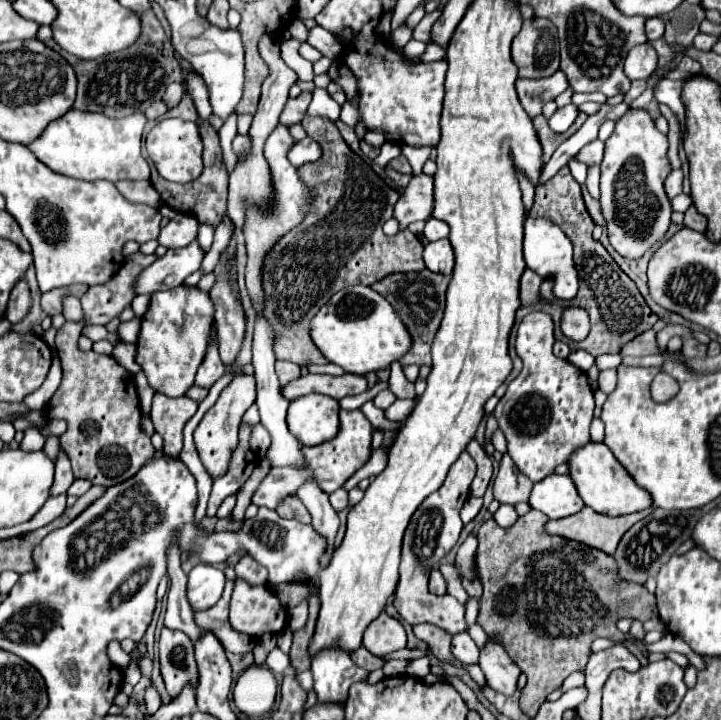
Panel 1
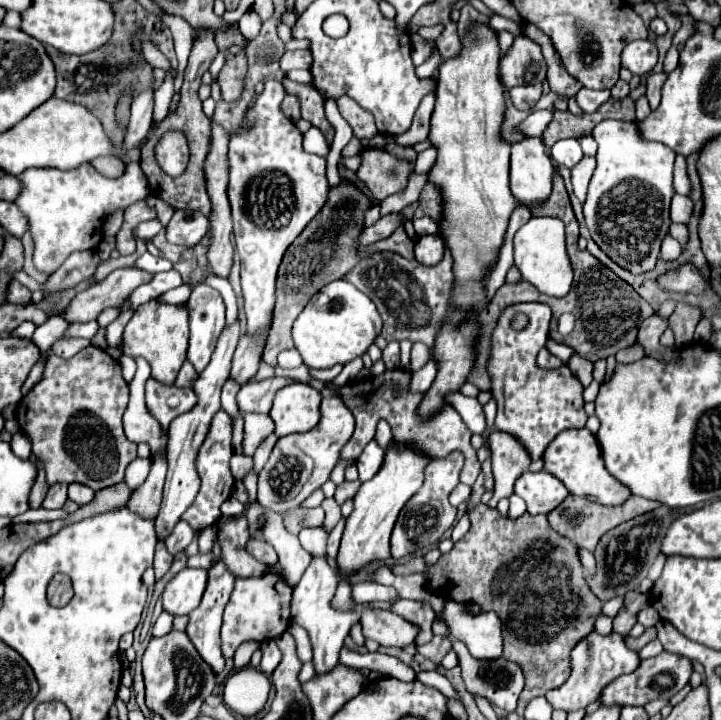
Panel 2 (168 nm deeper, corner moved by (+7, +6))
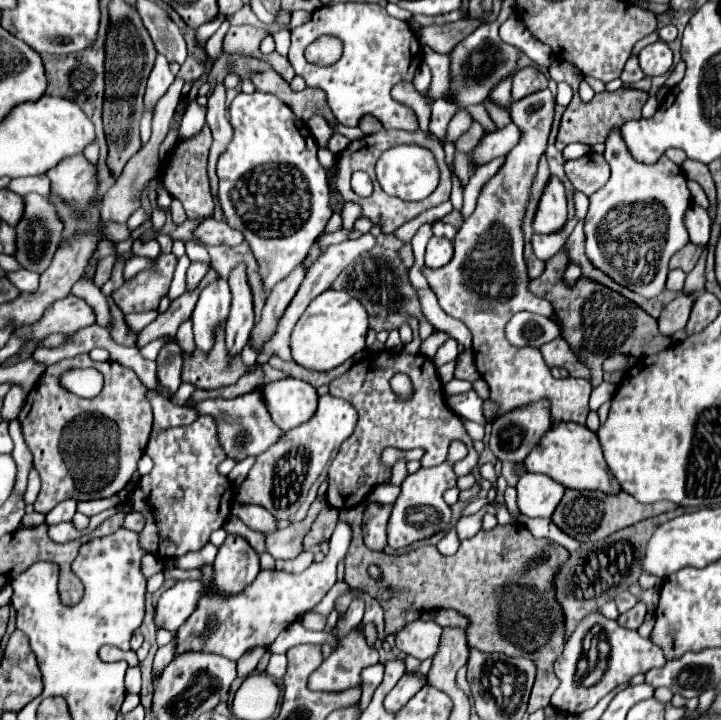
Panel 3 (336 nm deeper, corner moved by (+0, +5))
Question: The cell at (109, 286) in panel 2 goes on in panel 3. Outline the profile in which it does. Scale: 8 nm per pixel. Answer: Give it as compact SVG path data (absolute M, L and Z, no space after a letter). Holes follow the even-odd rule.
M69 294L67 298L57 300L53 306L49 306L37 324L21 328L17 330L17 334L27 336L27 342L37 342L53 332L73 334L81 328L91 326L93 322L95 322L95 310L83 298Z

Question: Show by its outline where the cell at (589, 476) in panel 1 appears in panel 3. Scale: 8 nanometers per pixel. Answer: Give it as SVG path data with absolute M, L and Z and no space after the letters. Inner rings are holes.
M557 424L557 428L549 428L545 440L525 458L525 466L529 472L541 472L573 490L601 490L605 494L619 494L621 486L615 476L609 472L605 462L601 444L597 434L581 424Z

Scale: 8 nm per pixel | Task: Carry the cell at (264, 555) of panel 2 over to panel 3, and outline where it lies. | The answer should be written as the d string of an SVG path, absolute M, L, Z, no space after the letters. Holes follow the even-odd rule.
M317 496L315 502L311 504L307 516L301 522L293 522L285 530L277 530L273 534L267 534L265 540L265 550L275 558L275 560L289 560L295 558L303 550L303 536L309 530L309 524L315 520L321 508L327 506L325 496Z

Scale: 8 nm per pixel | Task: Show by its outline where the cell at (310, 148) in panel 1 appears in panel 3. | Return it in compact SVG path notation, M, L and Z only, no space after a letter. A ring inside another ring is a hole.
M335 132L335 134L327 140L327 150L329 150L329 152L333 152L335 156L337 156L337 154L341 154L347 146L349 146L349 140L347 140L343 134L339 134L339 132Z

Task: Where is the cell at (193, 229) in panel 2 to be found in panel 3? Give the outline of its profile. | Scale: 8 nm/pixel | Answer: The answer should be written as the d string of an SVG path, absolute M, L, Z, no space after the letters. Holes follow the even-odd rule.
M205 218L195 230L193 230L193 238L205 246L211 244L229 244L235 246L243 240L241 232L237 232L235 228L231 228L227 222L223 220L215 220L215 218Z

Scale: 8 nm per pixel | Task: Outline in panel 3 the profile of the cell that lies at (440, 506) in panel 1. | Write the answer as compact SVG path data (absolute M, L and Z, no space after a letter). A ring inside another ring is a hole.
M461 440L451 442L449 456L443 464L433 468L419 468L415 474L409 474L401 484L401 494L395 500L391 520L389 520L389 546L393 550L403 550L413 542L431 538L433 534L445 530L451 522L451 506L443 500L443 492L457 486L457 474L453 472L453 464L467 456L467 446Z

